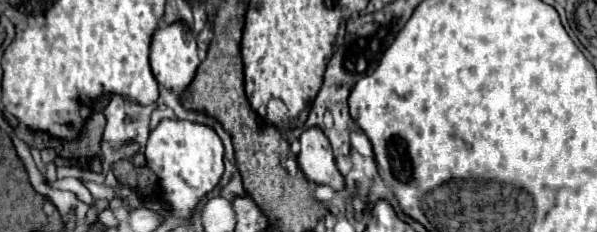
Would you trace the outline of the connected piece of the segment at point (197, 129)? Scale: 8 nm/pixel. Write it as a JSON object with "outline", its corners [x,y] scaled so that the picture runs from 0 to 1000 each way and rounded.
{"outline":[[[271,517],[248,595],[245,716],[271,724],[265,750],[265,853],[278,871],[291,922],[318,931],[332,862],[348,836],[375,741],[375,629],[358,552],[318,517]]]}

